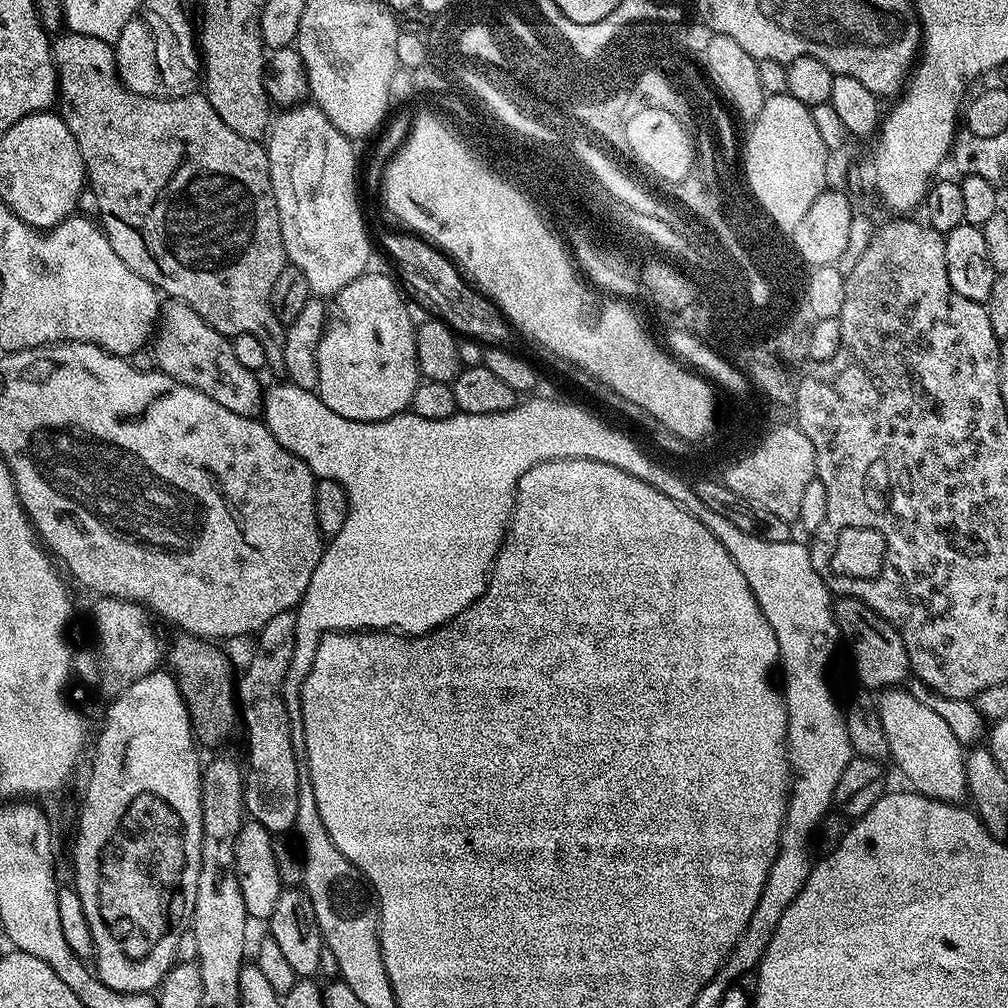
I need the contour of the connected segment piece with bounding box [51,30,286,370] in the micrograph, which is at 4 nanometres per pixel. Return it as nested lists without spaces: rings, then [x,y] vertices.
[[[69,30],[63,34],[57,35],[51,41],[52,61],[56,63],[58,69],[58,114],[64,119],[70,134],[74,134],[78,142],[78,150],[84,159],[86,184],[90,189],[90,195],[96,200],[98,220],[108,235],[110,246],[114,246],[114,254],[118,254],[118,258],[122,258],[122,262],[126,262],[126,266],[130,266],[134,274],[146,278],[146,282],[153,284],[165,297],[180,300],[192,307],[204,321],[214,326],[214,330],[218,330],[223,336],[231,337],[234,330],[242,334],[254,334],[254,338],[258,338],[258,342],[266,346],[268,368],[283,369],[285,325],[280,323],[275,310],[272,309],[272,291],[278,274],[282,274],[286,257],[280,233],[278,206],[270,182],[267,147],[261,141],[247,140],[242,138],[242,134],[234,134],[234,130],[230,130],[230,126],[226,126],[226,122],[218,118],[214,106],[210,106],[207,96],[203,94],[165,98],[143,96],[132,92],[120,81],[119,76],[114,74],[114,48],[111,43]]]

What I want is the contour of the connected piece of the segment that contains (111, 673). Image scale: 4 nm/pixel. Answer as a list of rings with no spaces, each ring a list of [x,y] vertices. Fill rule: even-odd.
[[[100,596],[97,601],[92,608],[92,628],[96,631],[96,649],[92,656],[100,663],[96,668],[100,675],[96,688],[107,698],[115,698],[138,682],[138,678],[157,671],[165,663],[166,643],[156,629],[153,613],[144,605],[113,596]]]

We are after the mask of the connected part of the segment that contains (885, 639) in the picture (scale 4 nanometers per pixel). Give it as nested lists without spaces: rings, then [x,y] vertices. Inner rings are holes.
[[[841,596],[835,601],[834,611],[836,614],[836,625],[840,628],[840,635],[846,641],[848,648],[852,651],[852,664],[856,667],[856,676],[861,680],[863,687],[868,690],[887,690],[903,685],[909,679],[910,669],[908,666],[908,655],[904,639],[900,637],[900,629],[895,624],[886,622],[886,618],[879,616],[866,602],[855,600],[853,596]]]

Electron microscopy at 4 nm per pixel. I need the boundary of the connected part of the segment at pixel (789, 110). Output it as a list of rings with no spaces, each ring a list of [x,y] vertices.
[[[765,95],[762,110],[758,110],[755,120],[751,121],[748,132],[748,141],[742,144],[742,163],[744,174],[749,180],[749,189],[752,191],[751,199],[760,203],[760,208],[784,231],[790,234],[802,222],[806,210],[814,206],[814,198],[826,191],[828,184],[828,147],[822,142],[818,130],[814,127],[812,110],[798,98],[789,96]]]

